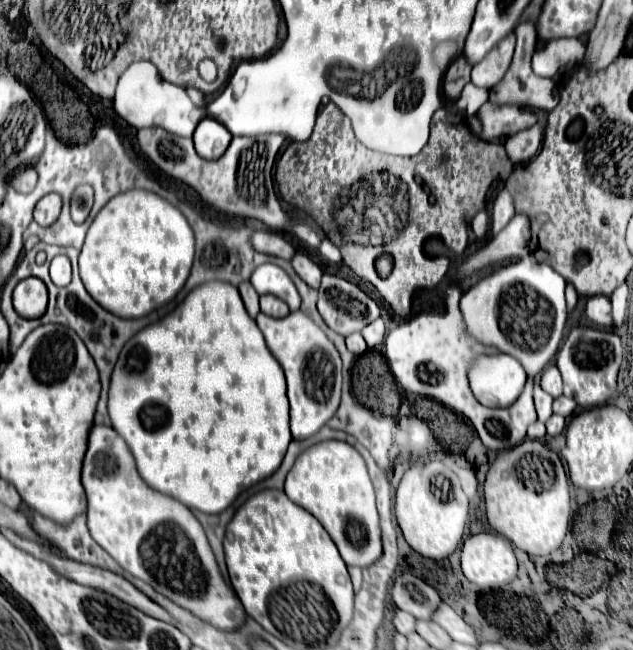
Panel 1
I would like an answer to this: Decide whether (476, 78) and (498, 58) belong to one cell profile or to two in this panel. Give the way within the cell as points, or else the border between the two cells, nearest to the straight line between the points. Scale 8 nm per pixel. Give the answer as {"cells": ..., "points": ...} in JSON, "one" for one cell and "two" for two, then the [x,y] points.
{"cells":"one","points":[[492,71]]}

